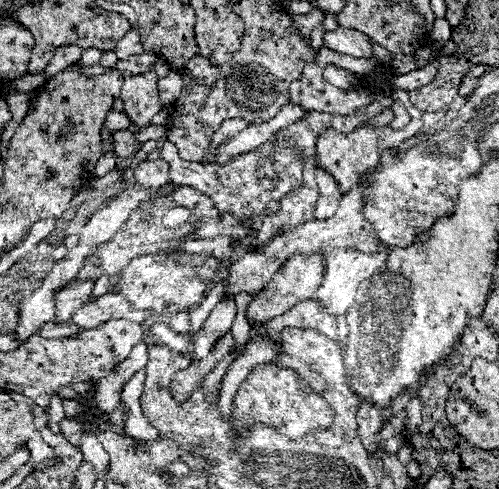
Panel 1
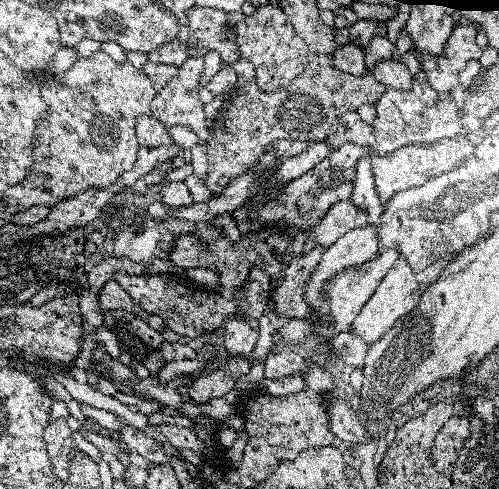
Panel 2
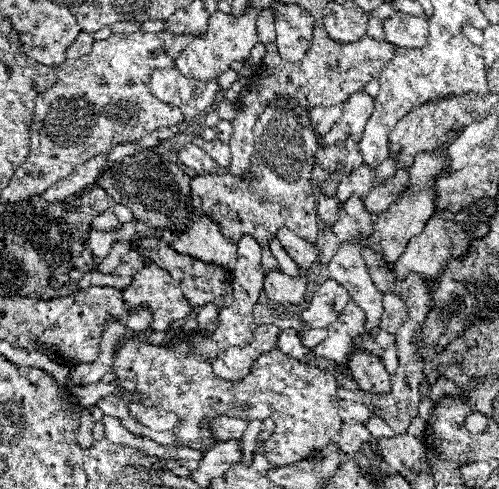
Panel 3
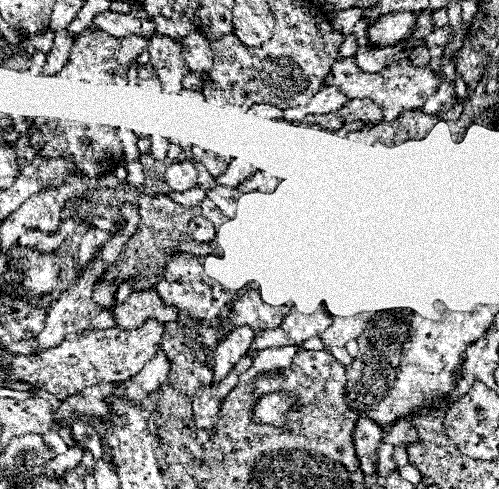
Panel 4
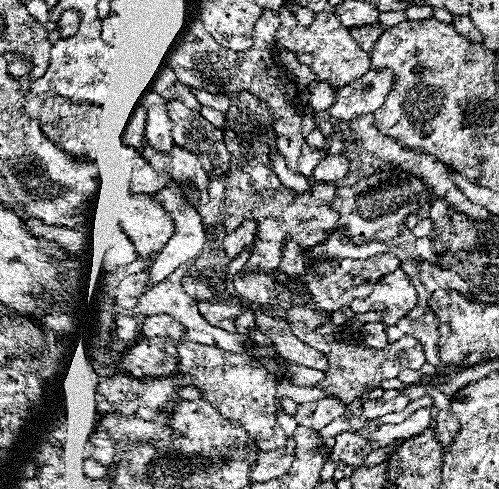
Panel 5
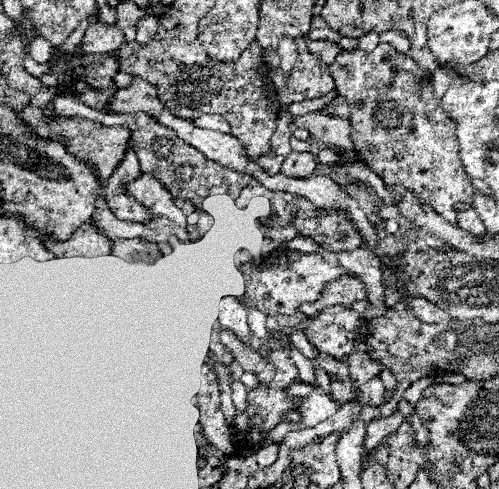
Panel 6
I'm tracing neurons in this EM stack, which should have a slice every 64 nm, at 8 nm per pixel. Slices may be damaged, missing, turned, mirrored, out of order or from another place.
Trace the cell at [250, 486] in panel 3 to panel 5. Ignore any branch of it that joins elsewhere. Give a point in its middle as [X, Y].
[303, 474]

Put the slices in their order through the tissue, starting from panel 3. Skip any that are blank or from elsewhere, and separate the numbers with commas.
3, 5, 2, 6, 1, 4

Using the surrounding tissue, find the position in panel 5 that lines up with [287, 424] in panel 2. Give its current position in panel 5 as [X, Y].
[228, 380]

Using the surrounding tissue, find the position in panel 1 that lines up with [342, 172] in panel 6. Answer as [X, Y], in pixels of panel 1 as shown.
[106, 186]

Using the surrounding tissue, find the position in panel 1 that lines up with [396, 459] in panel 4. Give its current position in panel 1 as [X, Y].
[404, 454]

